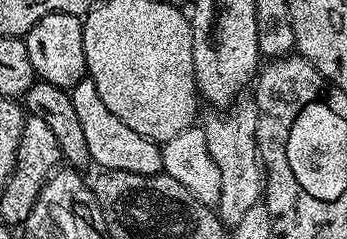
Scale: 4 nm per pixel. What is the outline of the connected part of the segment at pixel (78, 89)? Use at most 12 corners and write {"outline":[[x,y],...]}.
{"outline":[[95,81],[71,88],[98,168],[163,171],[161,147],[123,125]]}

